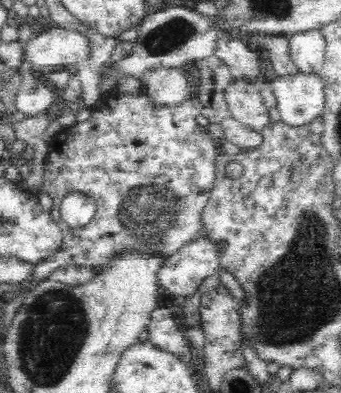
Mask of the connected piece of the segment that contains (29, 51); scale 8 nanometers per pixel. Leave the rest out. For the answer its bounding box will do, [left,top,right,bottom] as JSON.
[21,27,88,72]

